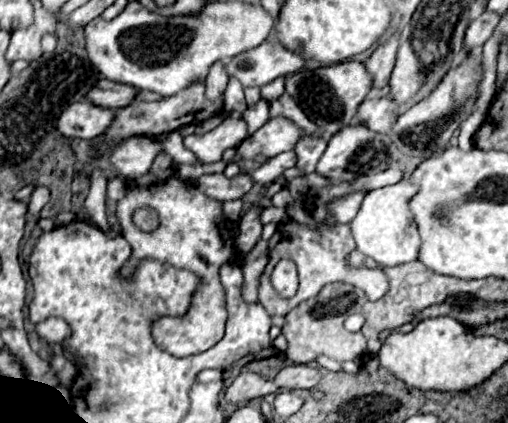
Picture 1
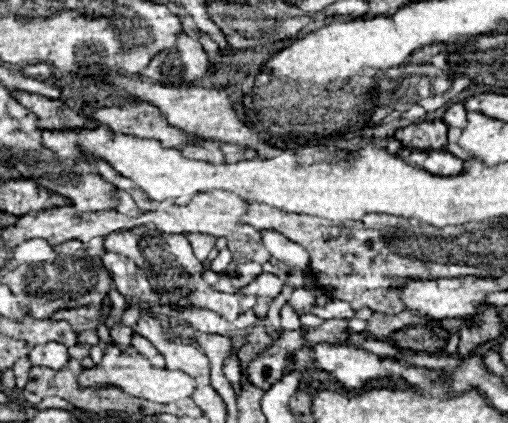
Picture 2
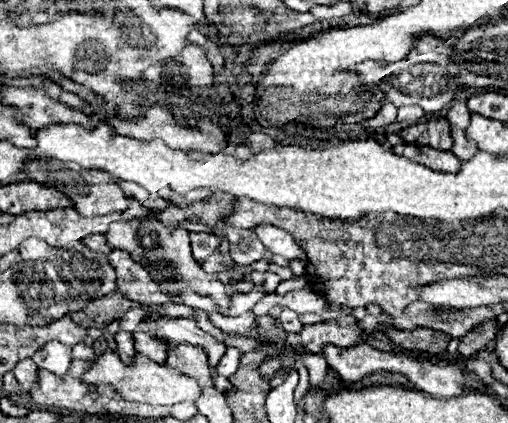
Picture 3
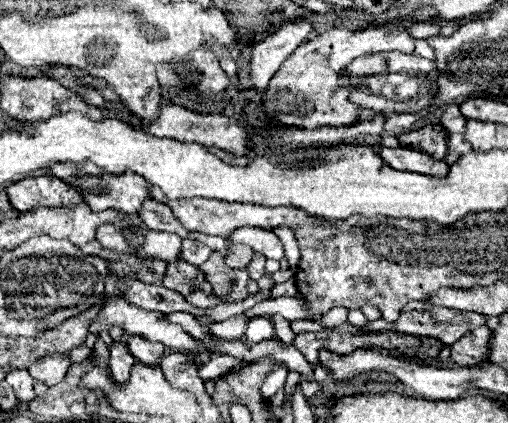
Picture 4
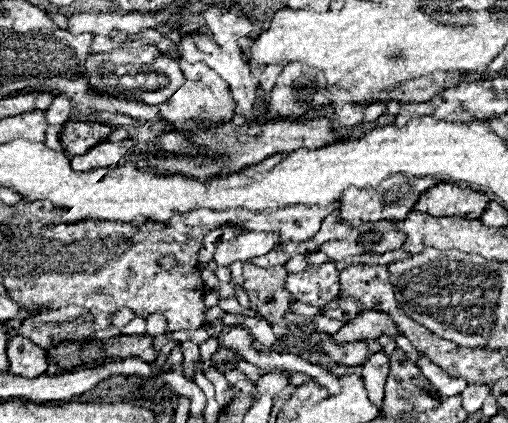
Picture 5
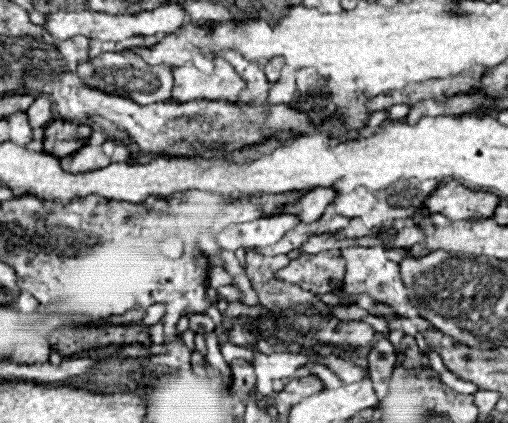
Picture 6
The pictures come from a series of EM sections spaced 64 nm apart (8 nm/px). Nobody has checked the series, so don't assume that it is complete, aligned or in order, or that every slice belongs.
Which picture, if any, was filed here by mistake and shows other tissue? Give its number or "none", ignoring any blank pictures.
1

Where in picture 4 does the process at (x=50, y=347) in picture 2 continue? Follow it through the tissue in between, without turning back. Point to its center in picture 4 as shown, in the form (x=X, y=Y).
(x=51, y=371)

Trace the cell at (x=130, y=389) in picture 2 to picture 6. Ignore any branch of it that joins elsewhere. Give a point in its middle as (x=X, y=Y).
(x=309, y=418)

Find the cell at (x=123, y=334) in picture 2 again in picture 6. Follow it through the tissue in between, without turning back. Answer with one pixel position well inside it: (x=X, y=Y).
(x=380, y=359)

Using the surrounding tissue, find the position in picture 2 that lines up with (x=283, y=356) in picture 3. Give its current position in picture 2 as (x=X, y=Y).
(x=283, y=357)

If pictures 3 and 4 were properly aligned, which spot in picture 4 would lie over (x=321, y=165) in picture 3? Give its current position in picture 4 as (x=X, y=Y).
(x=312, y=170)

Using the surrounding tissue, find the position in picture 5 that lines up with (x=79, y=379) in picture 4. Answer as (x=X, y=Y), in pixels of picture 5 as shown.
(x=419, y=386)

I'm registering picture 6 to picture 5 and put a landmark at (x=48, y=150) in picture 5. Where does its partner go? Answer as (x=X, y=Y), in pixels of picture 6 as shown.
(x=35, y=150)

